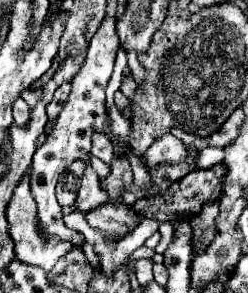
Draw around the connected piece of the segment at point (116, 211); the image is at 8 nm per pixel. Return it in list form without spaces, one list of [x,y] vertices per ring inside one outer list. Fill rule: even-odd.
[[[108,201],[106,205],[86,213],[86,221],[94,229],[100,229],[108,239],[118,241],[136,229],[136,225],[140,223],[140,215],[132,209],[124,209],[124,203],[114,205]]]

